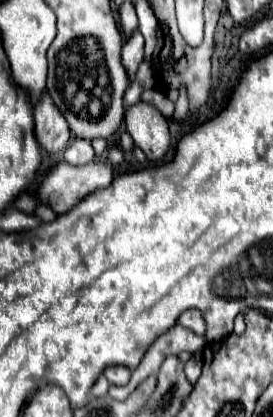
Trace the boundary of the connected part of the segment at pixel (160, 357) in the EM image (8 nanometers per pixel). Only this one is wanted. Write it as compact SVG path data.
M176 325L172 327L168 333L164 333L162 337L158 337L152 347L146 351L144 359L140 361L140 365L134 369L132 373L132 379L128 385L124 387L116 387L116 385L110 385L110 397L114 397L116 401L124 401L134 389L138 383L142 383L146 377L150 375L156 375L162 361L168 357L168 355L178 355L182 351L190 351L190 353L196 353L204 347L206 343L206 337L204 335L196 335L188 329L184 329L182 325Z

